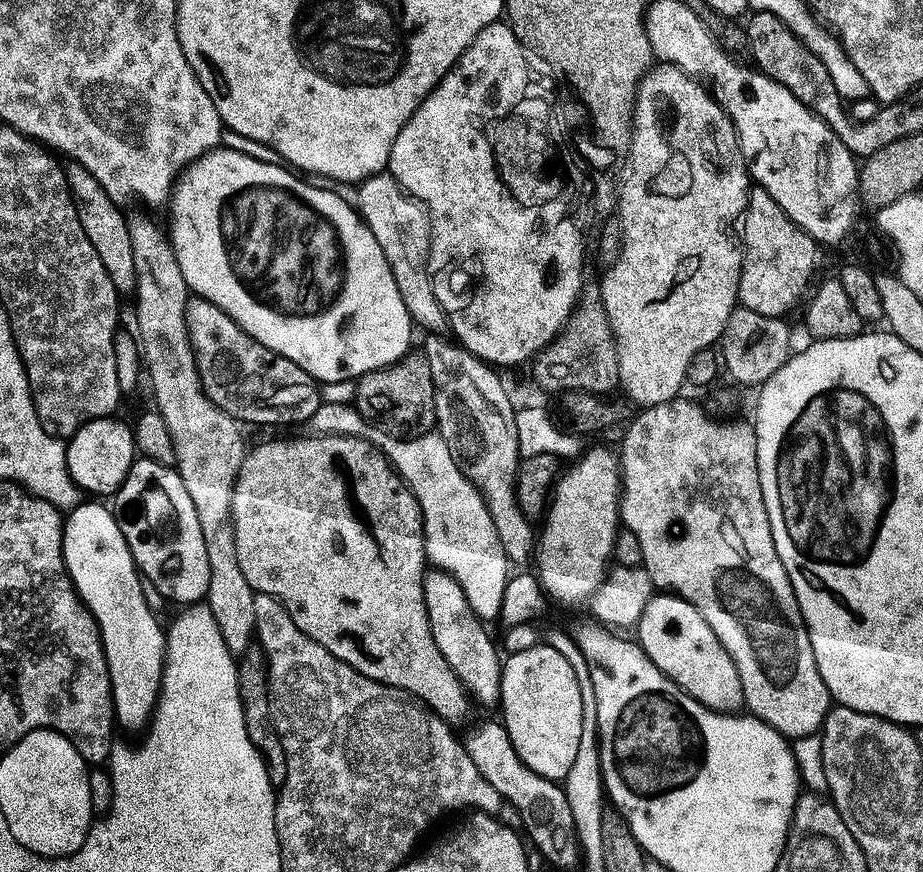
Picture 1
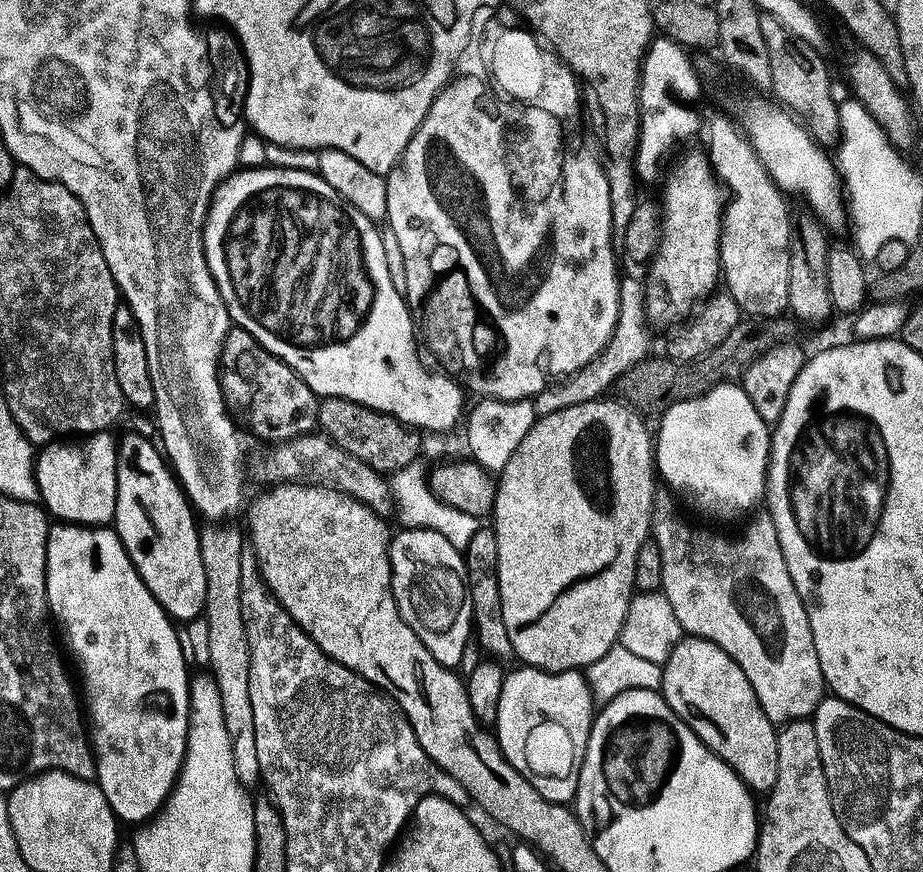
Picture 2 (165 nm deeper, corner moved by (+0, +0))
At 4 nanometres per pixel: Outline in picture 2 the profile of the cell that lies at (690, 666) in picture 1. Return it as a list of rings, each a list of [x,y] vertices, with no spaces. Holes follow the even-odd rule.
[[[684,638],[663,670],[662,695],[670,710],[712,753],[729,764],[753,793],[771,794],[778,782],[778,728],[766,718],[766,710],[762,710],[754,686],[742,674],[742,666],[714,642]]]

